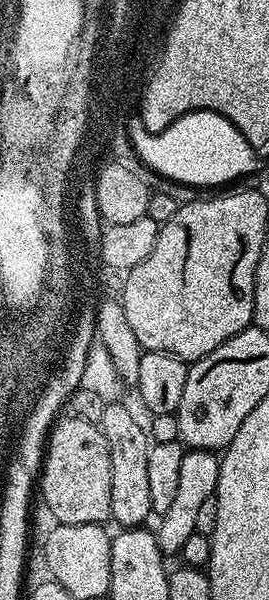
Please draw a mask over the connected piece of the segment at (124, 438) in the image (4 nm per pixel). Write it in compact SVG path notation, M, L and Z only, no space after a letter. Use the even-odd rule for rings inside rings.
M111 402L106 403L102 410L102 420L99 423L100 430L102 434L105 436L106 443L109 444L110 448L110 512L111 518L113 522L117 522L117 526L124 529L136 529L141 525L144 525L144 522L148 516L152 515L152 501L149 497L149 470L148 470L148 452L151 447L151 441L146 430L146 427L143 427L139 424L138 420L135 418L134 414L123 404L119 404L117 402L111 404Z

